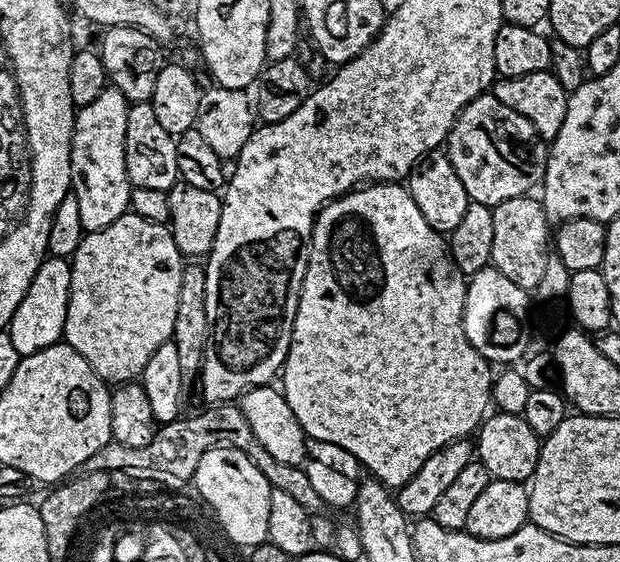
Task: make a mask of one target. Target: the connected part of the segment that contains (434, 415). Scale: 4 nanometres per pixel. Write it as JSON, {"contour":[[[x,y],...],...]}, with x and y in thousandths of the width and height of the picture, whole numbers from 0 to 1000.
{"contour":[[[627,324],[623,327],[582,331],[561,342],[555,349],[548,349],[544,356],[531,359],[510,384],[510,400],[503,411],[503,438],[497,445],[497,479],[494,480],[494,495],[487,502],[487,516],[484,518],[484,528],[481,530],[481,552],[477,553],[474,580],[471,582],[471,600],[468,601],[468,616],[465,617],[465,635],[458,639],[458,653],[455,657],[455,676],[458,669],[455,696],[458,706],[468,722],[468,730],[474,737],[474,744],[481,744],[481,751],[490,765],[492,778],[503,779],[503,774],[511,769],[526,788],[544,790],[545,795],[556,797],[556,801],[561,802],[584,831],[595,833],[595,836],[600,838],[595,842],[627,872],[644,872],[655,858],[661,858],[661,851],[668,851],[668,843],[674,843],[681,822],[687,822],[687,815],[694,815],[694,808],[700,808],[713,794],[719,794],[734,783],[747,783],[760,778],[763,770],[773,763],[777,749],[782,746],[784,735],[789,731],[794,708],[797,662],[792,662],[795,657],[790,653],[789,642],[782,641],[777,630],[771,630],[771,623],[765,623],[765,616],[758,616],[758,609],[752,601],[752,587],[748,585],[750,511],[750,493],[735,479],[735,470],[729,464],[729,452],[724,436],[719,432],[718,422],[711,418],[711,415],[702,413],[694,402],[694,395],[687,395],[687,388],[681,388],[681,374],[674,374],[668,352],[660,345],[656,333],[653,333],[650,326]]]}

